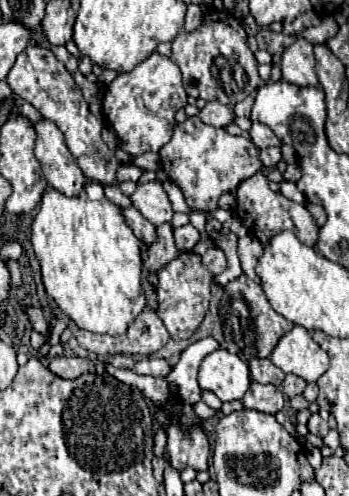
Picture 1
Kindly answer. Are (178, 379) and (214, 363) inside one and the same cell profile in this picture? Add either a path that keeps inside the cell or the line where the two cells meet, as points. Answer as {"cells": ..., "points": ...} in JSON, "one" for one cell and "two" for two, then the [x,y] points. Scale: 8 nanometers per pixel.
{"cells":"two","points":[[203,390],[200,387],[197,378],[200,363],[202,363],[206,355],[209,355],[212,351],[216,351],[216,349],[219,349],[223,346]]}

